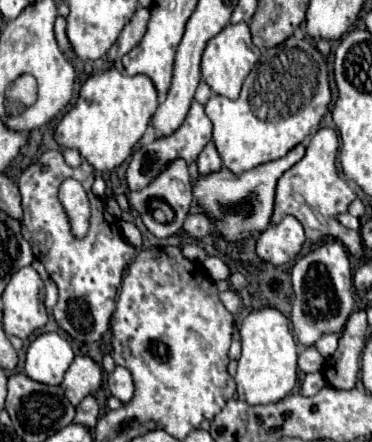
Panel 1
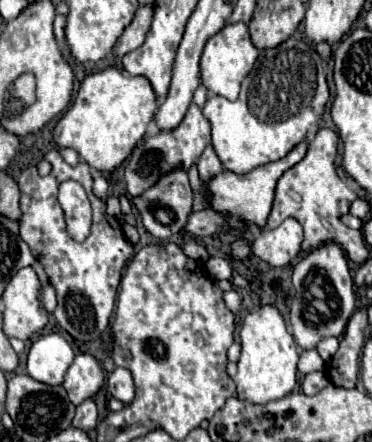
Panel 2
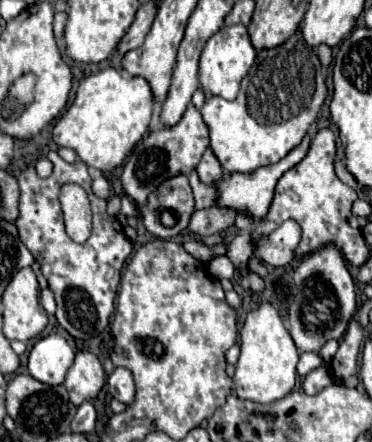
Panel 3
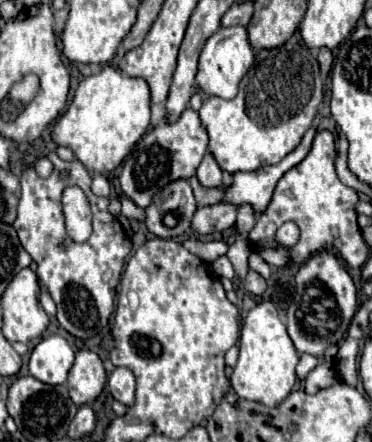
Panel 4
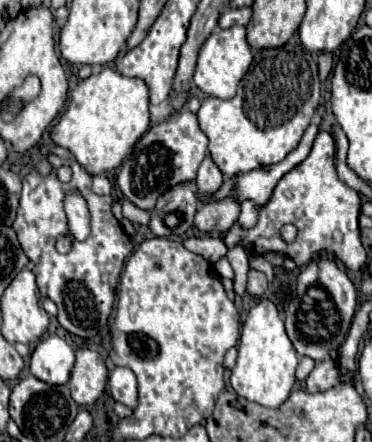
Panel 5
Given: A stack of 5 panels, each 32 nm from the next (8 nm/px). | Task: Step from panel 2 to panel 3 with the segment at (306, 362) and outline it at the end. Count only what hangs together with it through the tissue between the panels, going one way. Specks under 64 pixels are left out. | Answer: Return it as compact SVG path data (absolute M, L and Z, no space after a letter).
M310 352L300 354L300 362L298 362L298 374L300 374L300 376L306 376L310 370L318 368L318 366L320 366L320 362L322 362L322 358L320 358L320 356L316 356L316 354L310 354Z

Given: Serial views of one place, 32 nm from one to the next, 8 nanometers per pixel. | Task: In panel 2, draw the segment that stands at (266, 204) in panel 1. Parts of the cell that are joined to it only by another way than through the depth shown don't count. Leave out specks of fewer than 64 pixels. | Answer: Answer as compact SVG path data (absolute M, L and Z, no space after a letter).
M300 142L294 150L290 150L282 160L276 160L272 164L266 164L266 166L260 166L260 168L254 168L252 172L246 172L246 174L234 174L234 172L228 172L224 170L220 176L214 176L212 180L208 180L204 186L210 190L210 206L228 216L232 224L236 224L238 220L244 220L248 226L250 224L256 224L256 226L264 226L266 224L266 218L270 214L270 208L272 208L272 200L274 200L274 188L276 188L276 182L278 178L292 166L296 166L304 156L306 156L306 150L308 150L308 144L306 142Z

